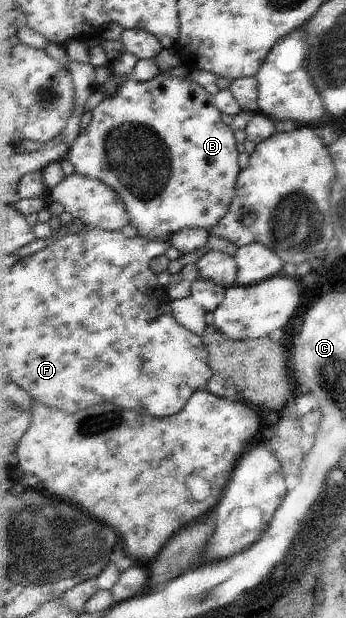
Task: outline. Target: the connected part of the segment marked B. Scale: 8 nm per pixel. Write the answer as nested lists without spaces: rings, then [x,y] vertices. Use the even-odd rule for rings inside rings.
[[[160,73],[154,79],[147,82],[139,80],[129,80],[125,82],[121,92],[113,98],[106,98],[100,105],[98,105],[92,112],[93,119],[85,132],[82,132],[74,141],[70,152],[67,154],[67,159],[71,162],[77,173],[84,174],[103,180],[109,184],[119,195],[125,200],[129,214],[131,214],[131,225],[139,232],[138,236],[144,238],[151,238],[151,240],[163,240],[163,242],[170,242],[177,232],[181,232],[185,228],[207,228],[213,231],[217,224],[229,214],[231,204],[235,201],[236,191],[238,188],[238,180],[241,175],[241,168],[239,167],[239,148],[237,148],[236,131],[233,126],[229,126],[223,122],[223,112],[217,106],[215,96],[207,92],[207,88],[203,88],[201,84],[189,80],[189,78],[179,78],[179,76],[165,76]]]

